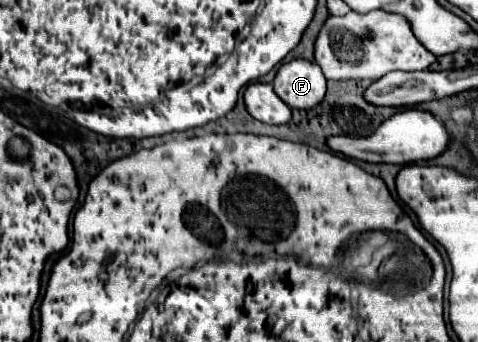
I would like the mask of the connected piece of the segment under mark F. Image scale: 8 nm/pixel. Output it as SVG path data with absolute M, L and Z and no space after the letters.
M306 59L282 63L274 77L276 95L294 109L316 107L326 93L326 77L320 67Z

